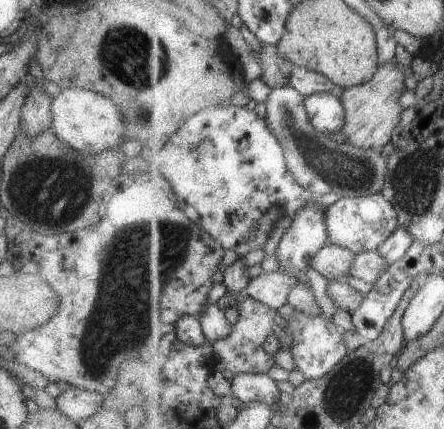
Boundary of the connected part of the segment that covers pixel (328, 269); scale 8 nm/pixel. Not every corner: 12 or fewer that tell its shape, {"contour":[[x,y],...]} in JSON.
{"contour":[[329,244],[312,267],[331,280],[347,276],[356,253]]}

